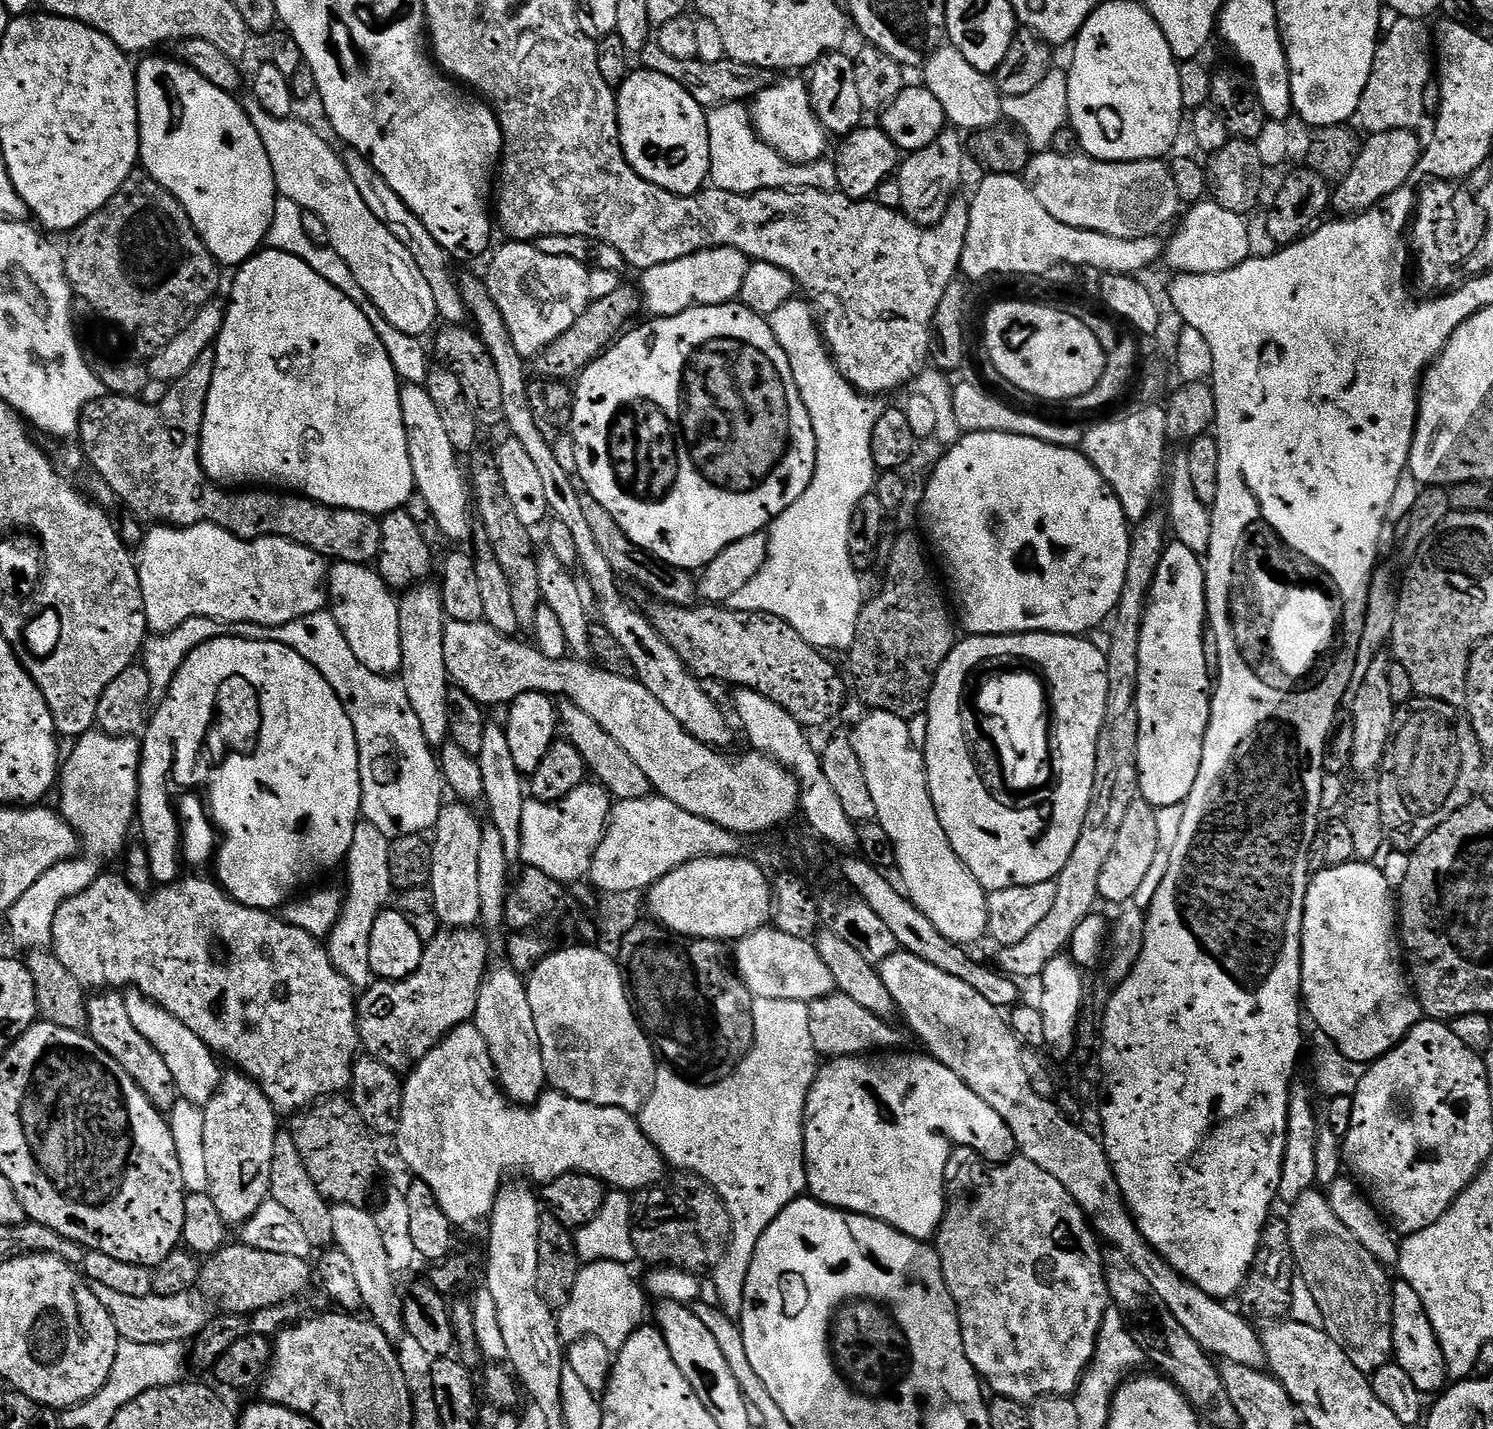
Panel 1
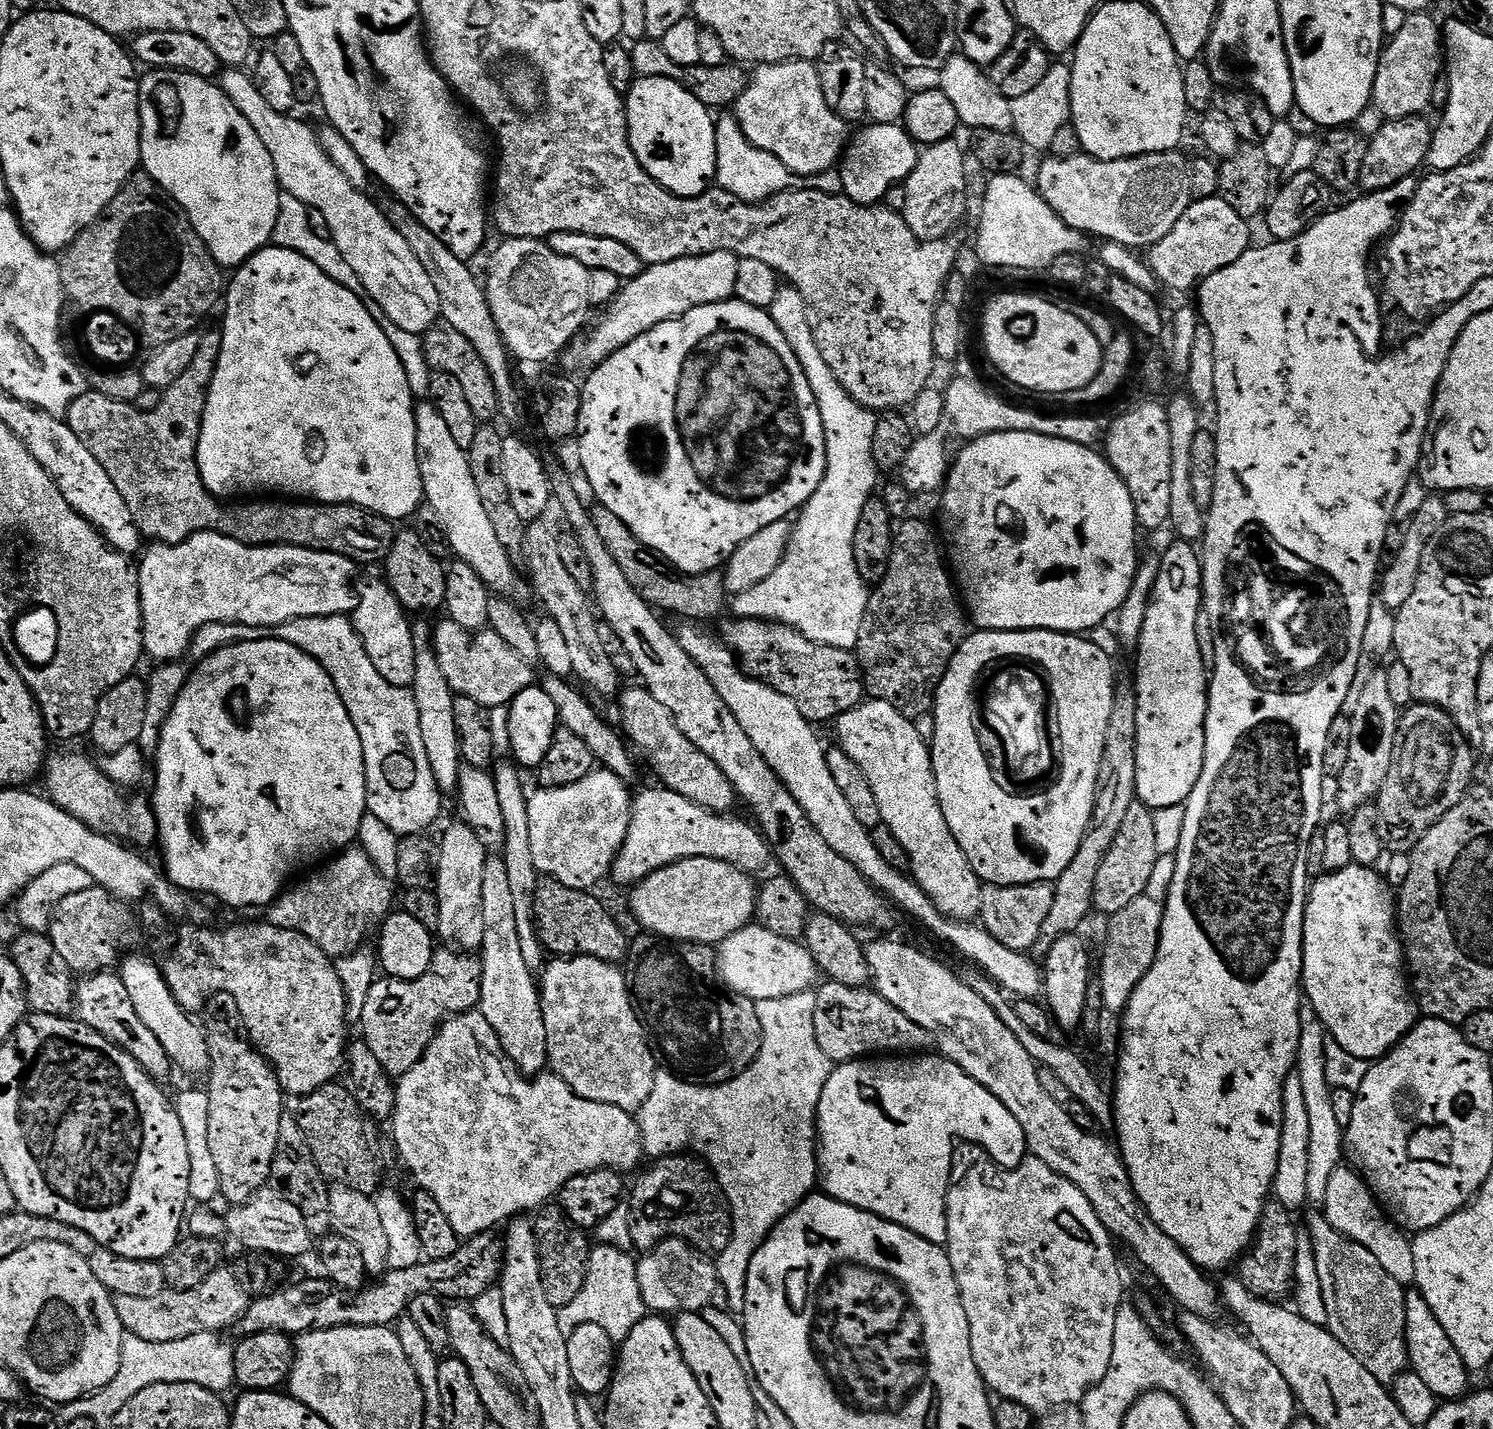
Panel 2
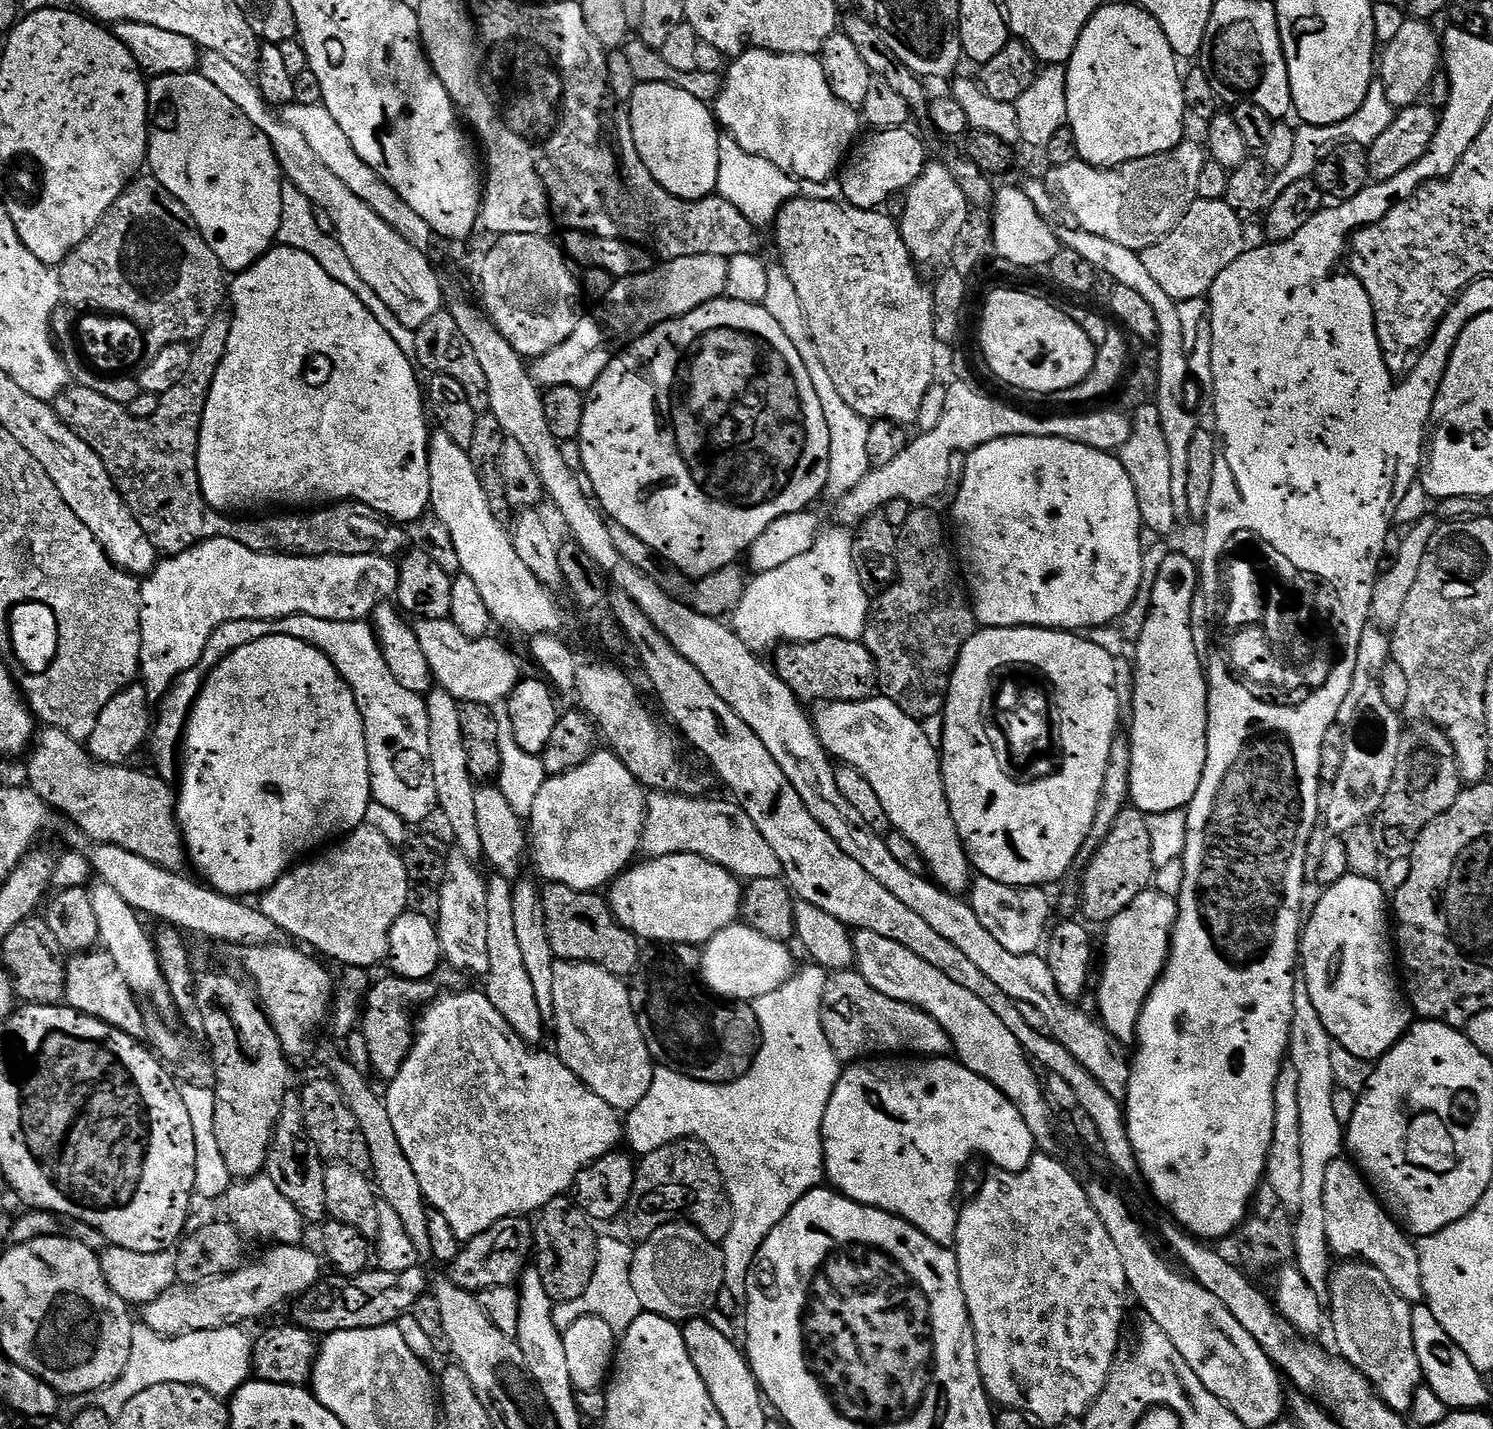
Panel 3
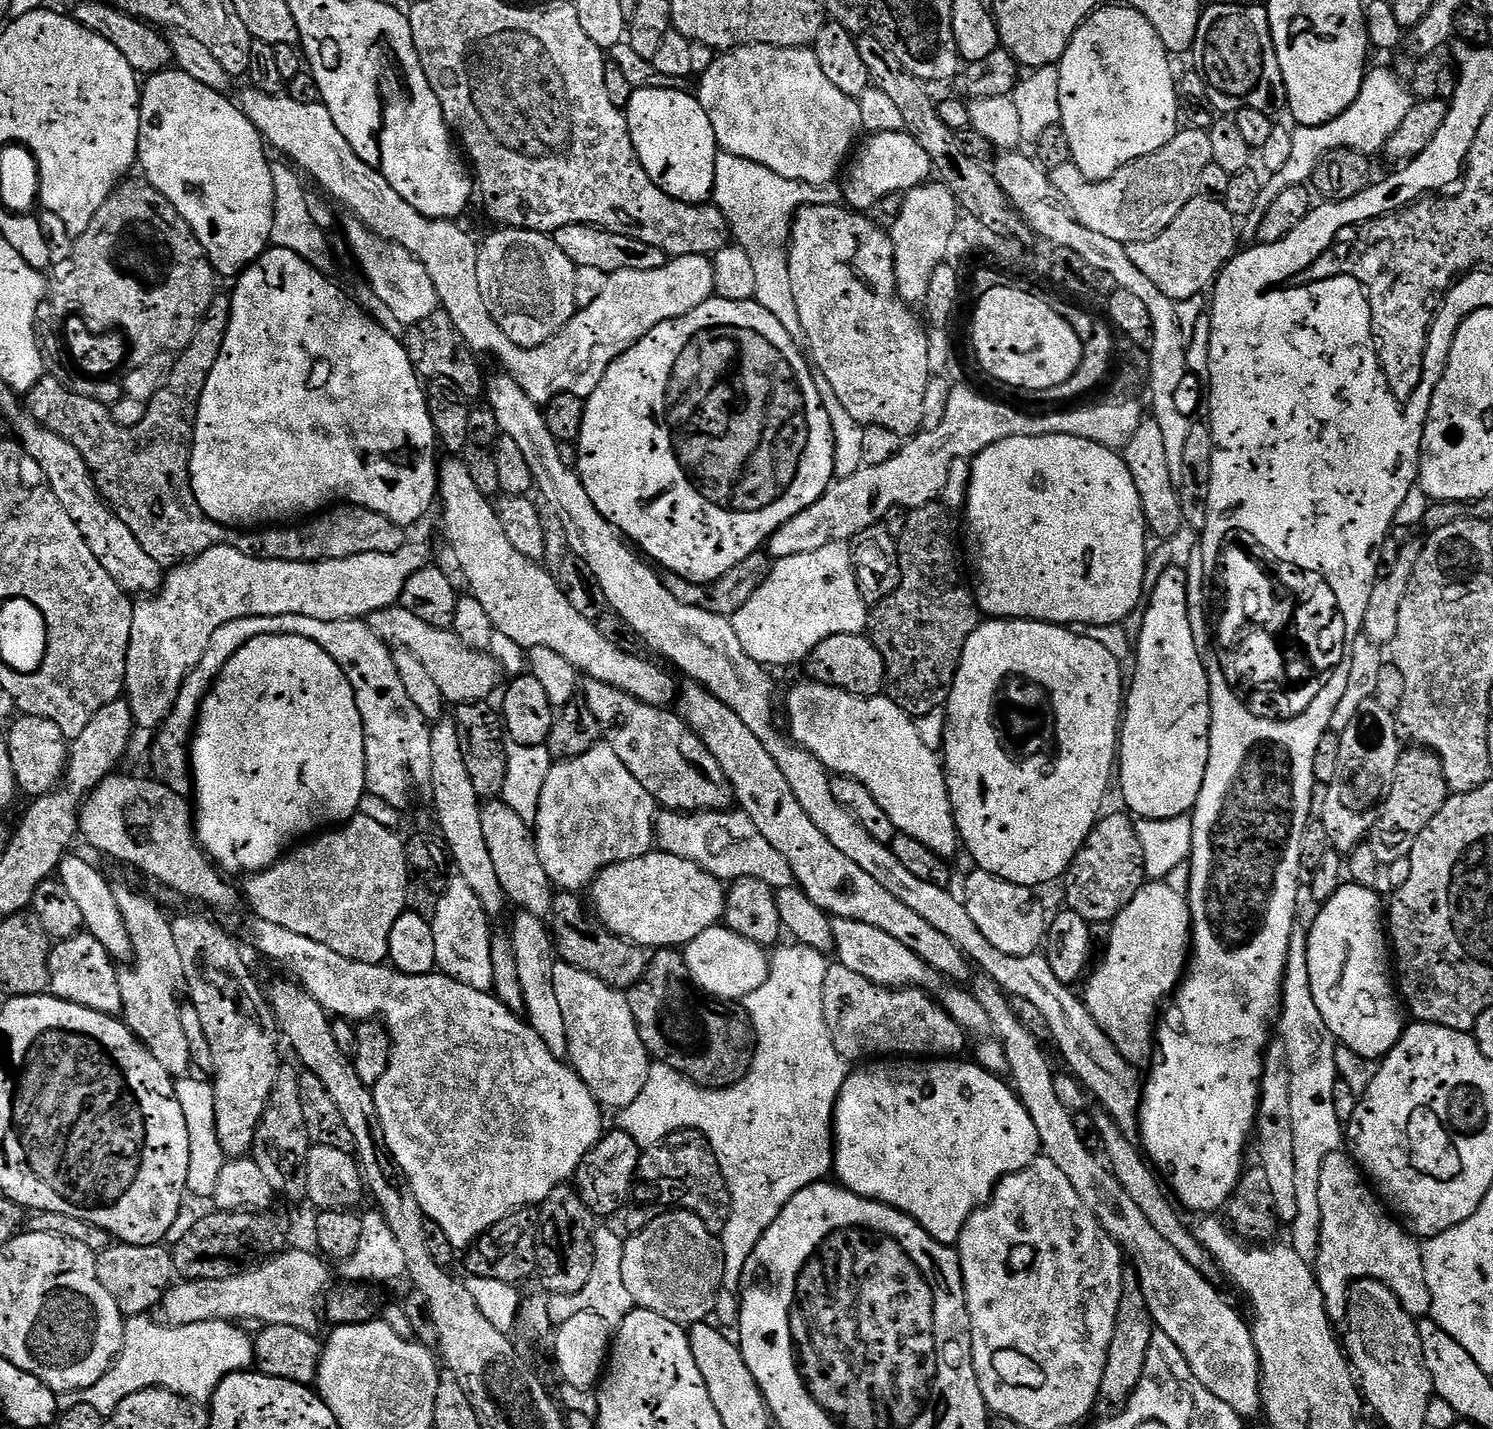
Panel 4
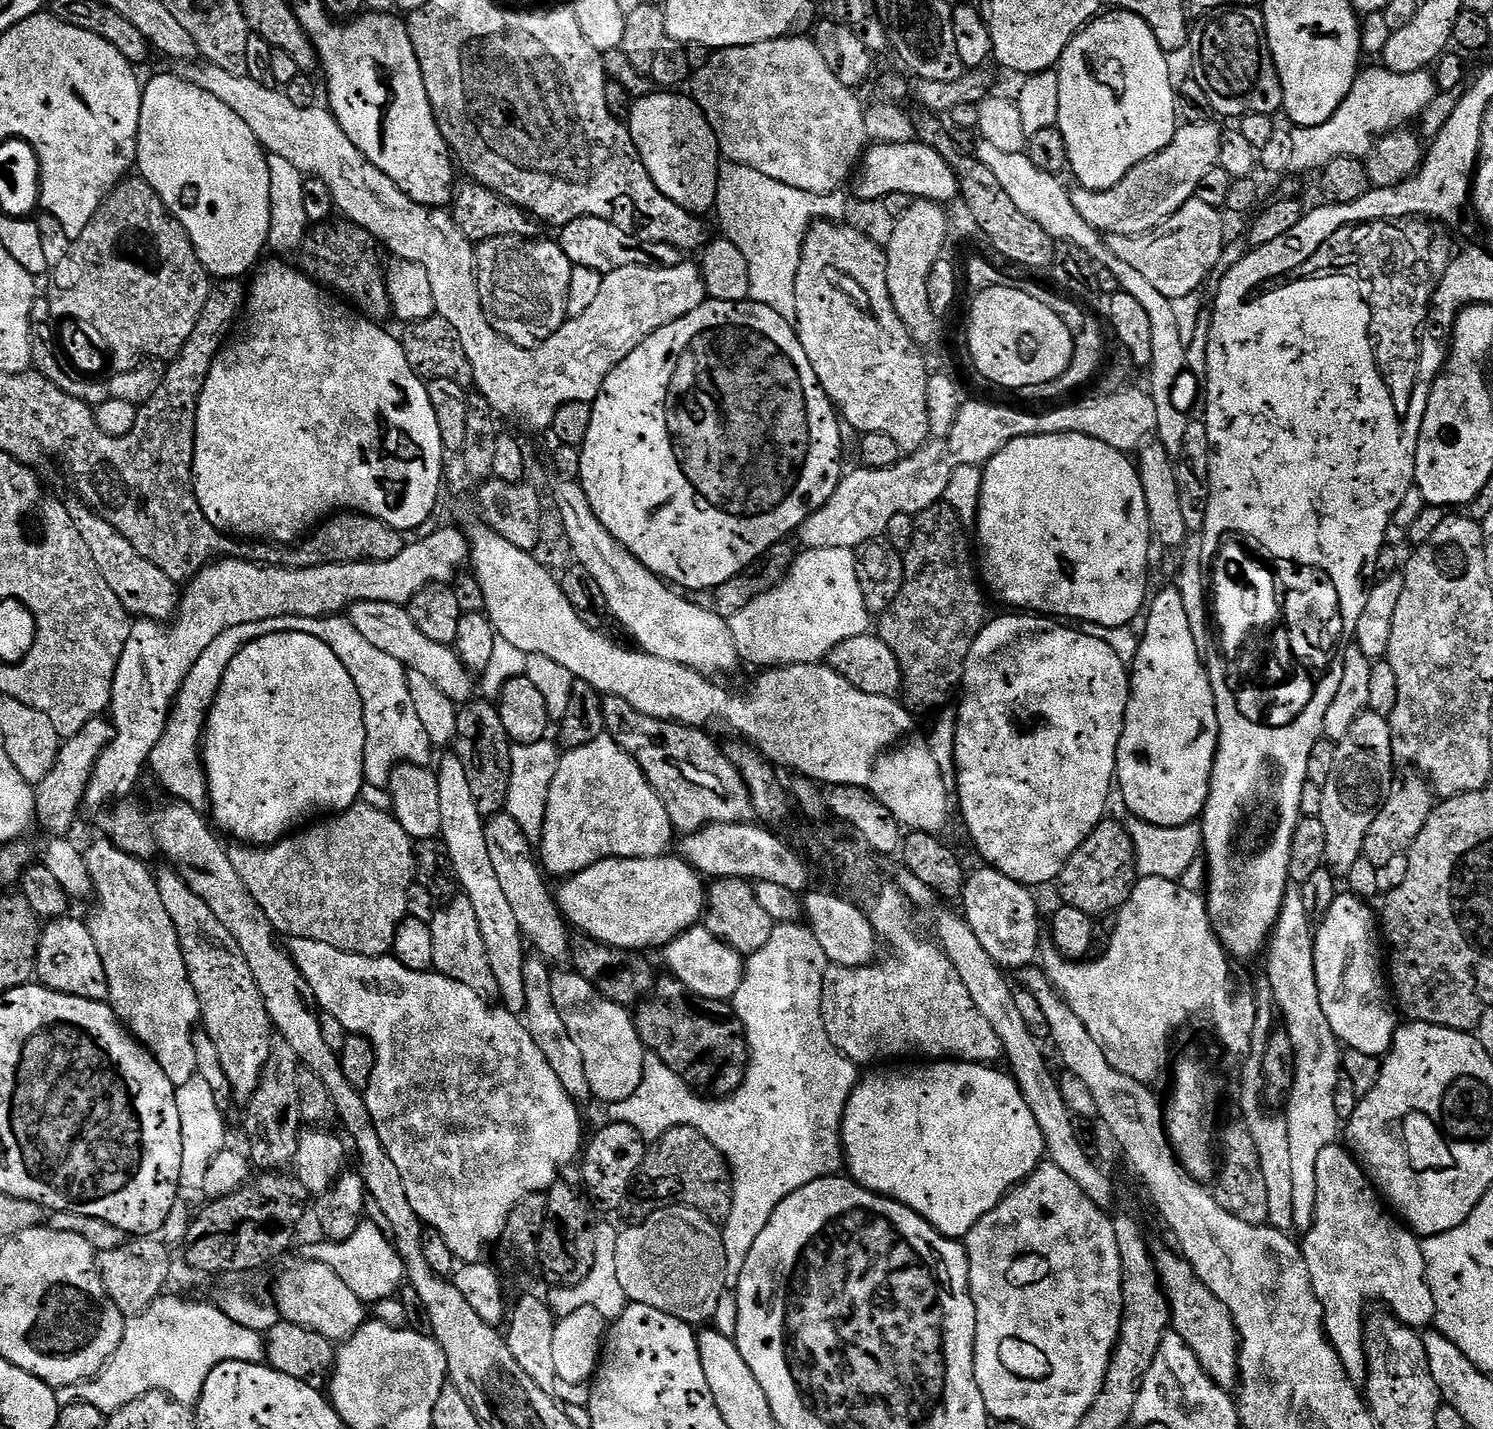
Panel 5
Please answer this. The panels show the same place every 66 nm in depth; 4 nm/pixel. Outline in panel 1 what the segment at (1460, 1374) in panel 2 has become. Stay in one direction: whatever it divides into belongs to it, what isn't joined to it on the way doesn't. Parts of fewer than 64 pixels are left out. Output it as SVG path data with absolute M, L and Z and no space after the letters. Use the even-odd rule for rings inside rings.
M1403 1278L1397 1279L1392 1285L1392 1350L1395 1363L1400 1364L1406 1370L1406 1374L1410 1374L1410 1379L1414 1382L1414 1386L1418 1386L1420 1392L1436 1394L1449 1383L1448 1363L1436 1337L1434 1326L1430 1322L1430 1314L1422 1302L1422 1298L1418 1298L1418 1290L1414 1290L1414 1286L1410 1286L1408 1281Z

